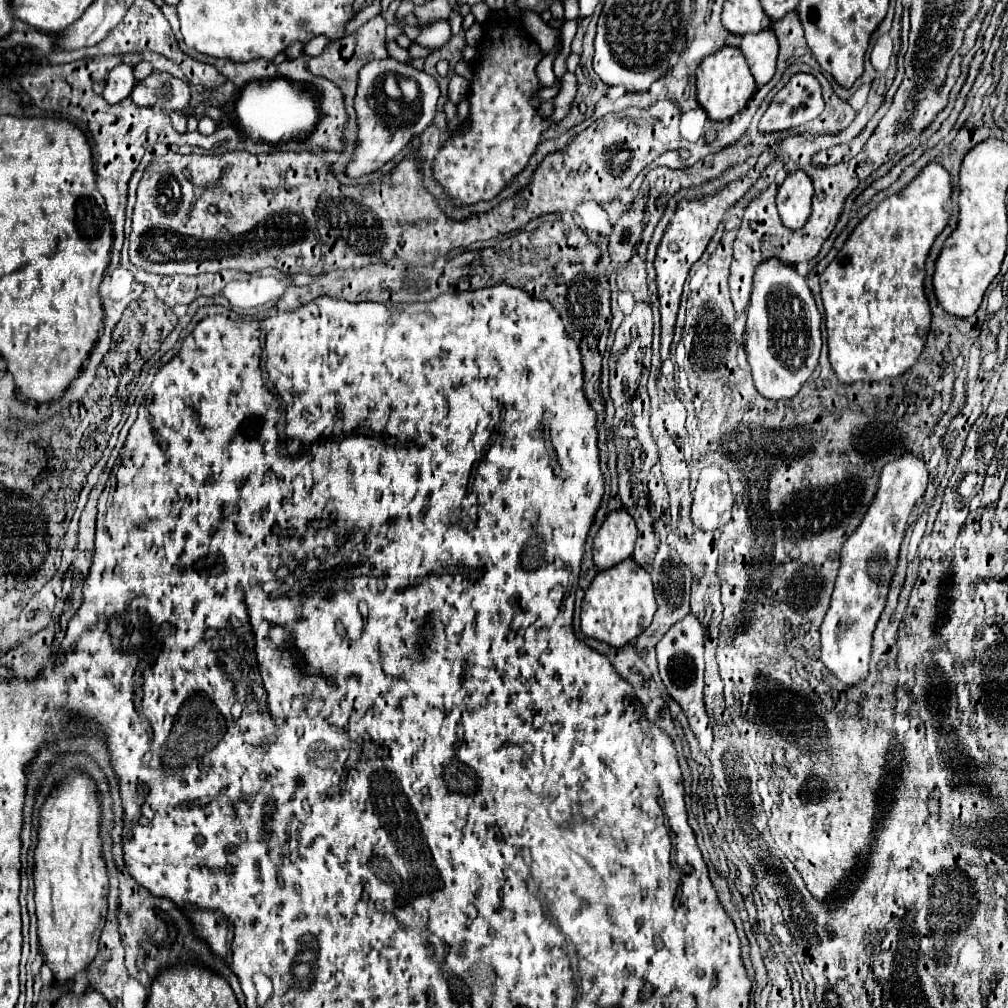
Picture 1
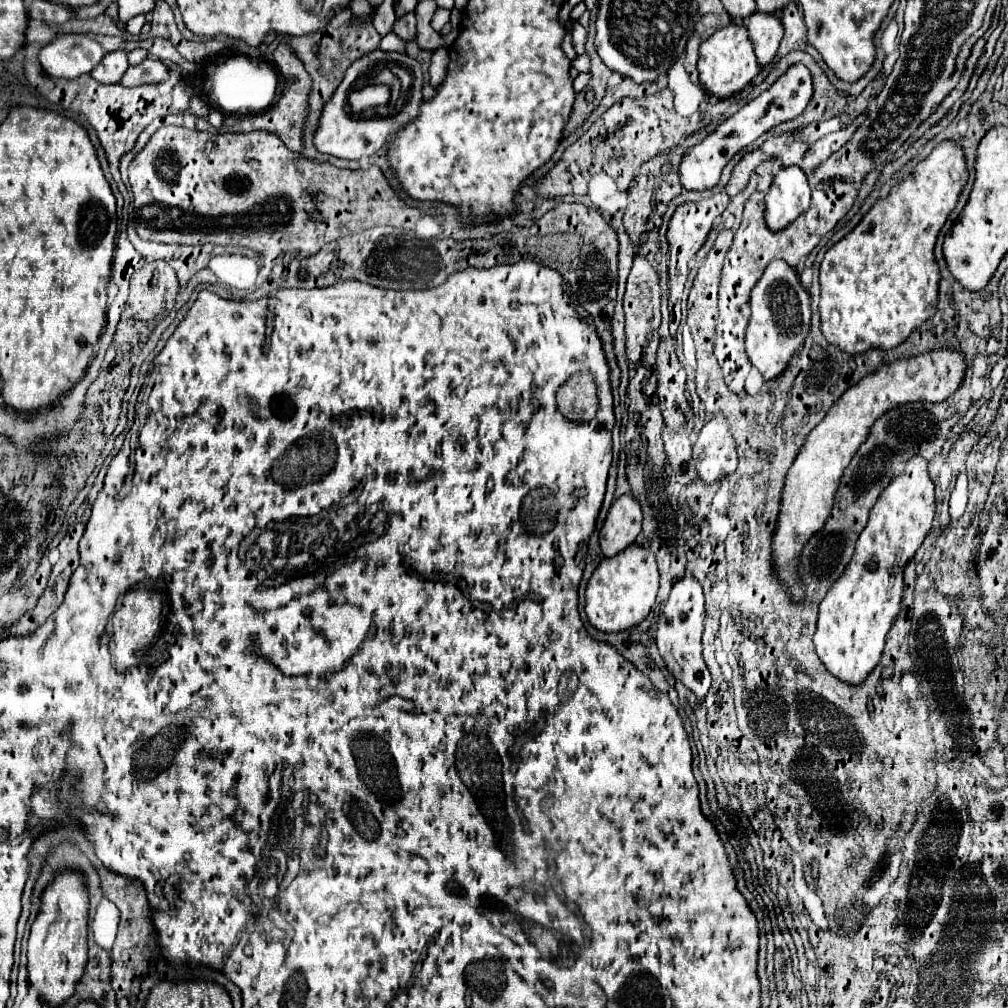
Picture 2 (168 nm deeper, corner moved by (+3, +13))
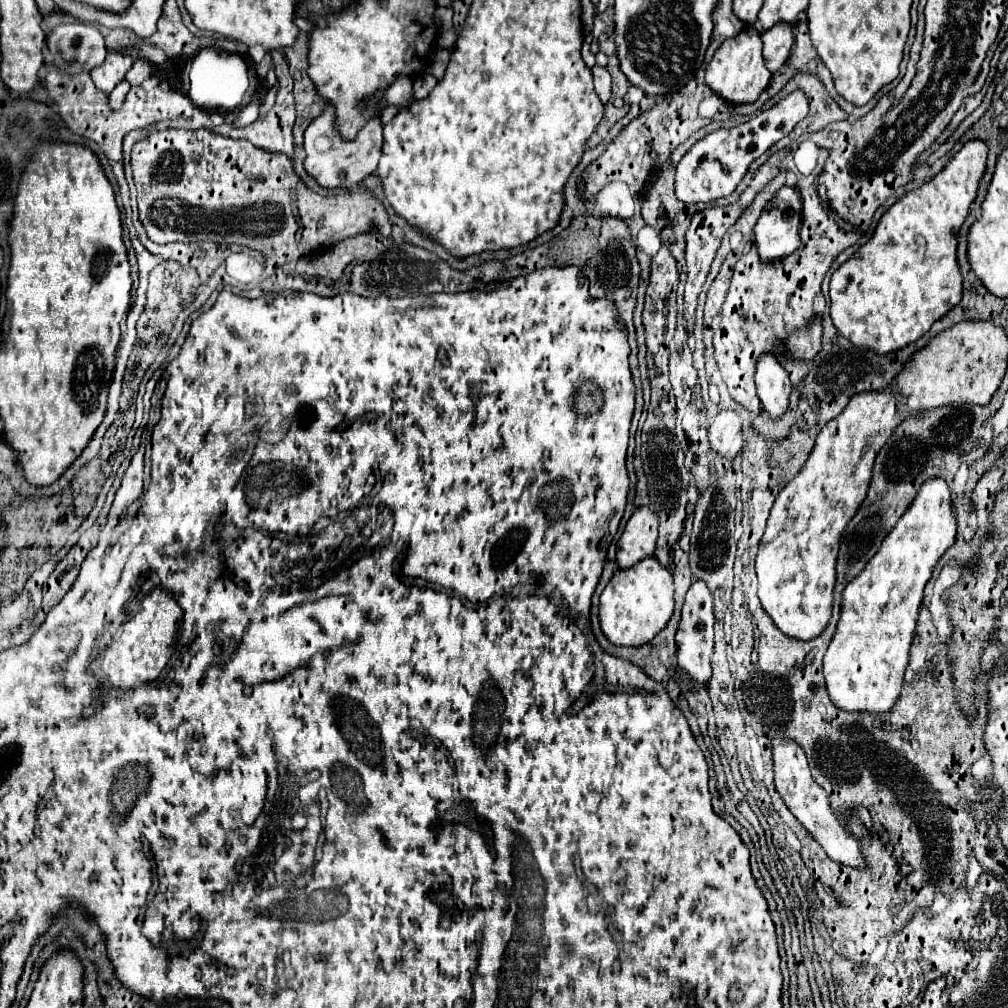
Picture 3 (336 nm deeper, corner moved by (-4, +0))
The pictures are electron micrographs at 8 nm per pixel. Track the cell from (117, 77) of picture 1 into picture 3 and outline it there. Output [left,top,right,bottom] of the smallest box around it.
[91,52,133,94]

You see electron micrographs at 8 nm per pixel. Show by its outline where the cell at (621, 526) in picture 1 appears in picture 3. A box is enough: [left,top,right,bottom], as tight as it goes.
[617,508,657,568]

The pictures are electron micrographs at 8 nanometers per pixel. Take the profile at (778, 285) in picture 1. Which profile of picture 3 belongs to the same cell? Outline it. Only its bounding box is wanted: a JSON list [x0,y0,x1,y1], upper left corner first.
[755,352,791,418]

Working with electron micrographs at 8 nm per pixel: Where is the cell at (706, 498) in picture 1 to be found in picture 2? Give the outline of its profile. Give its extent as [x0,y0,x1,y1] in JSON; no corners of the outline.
[692,413,738,483]

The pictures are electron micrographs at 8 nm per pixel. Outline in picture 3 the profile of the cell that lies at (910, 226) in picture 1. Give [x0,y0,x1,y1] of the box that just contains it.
[831,140,987,354]

